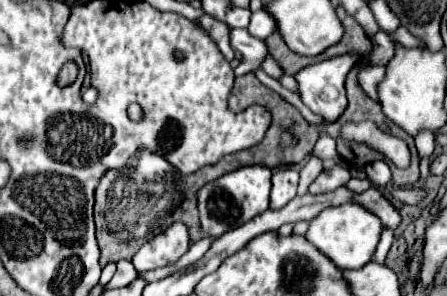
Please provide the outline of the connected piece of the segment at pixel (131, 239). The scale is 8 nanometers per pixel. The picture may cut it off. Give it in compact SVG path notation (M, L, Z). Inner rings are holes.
M239 153L225 155L219 163L203 167L191 177L179 177L175 169L167 165L159 155L149 155L147 161L139 161L141 165L137 167L141 167L141 171L137 173L131 173L131 169L107 171L101 177L99 187L95 191L95 225L97 225L97 241L101 249L101 265L107 265L109 261L117 263L119 259L131 259L149 237L153 237L157 231L167 229L175 221L183 221L189 225L189 233L193 241L201 239L203 231L199 225L199 213L195 201L197 189L199 185L213 181L213 177L237 169L239 167L237 157Z

